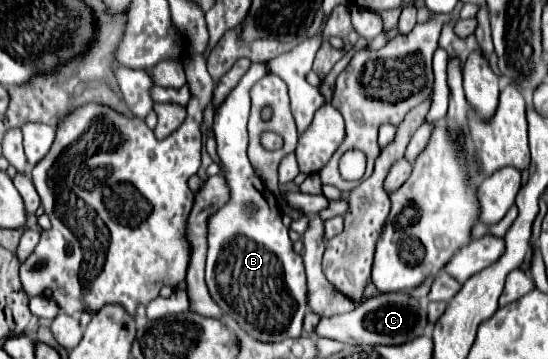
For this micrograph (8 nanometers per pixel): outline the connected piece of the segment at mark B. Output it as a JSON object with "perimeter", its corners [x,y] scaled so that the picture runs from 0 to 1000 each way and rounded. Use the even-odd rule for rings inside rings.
{"perimeter":[[[464,173],[438,234],[394,306],[394,423],[405,451],[405,490],[420,529],[420,557],[380,607],[376,791],[391,841],[420,875],[445,925],[474,953],[511,953],[518,936],[544,942],[551,930],[551,891],[558,875],[558,769],[551,752],[551,713],[533,696],[526,635],[515,624],[507,557],[485,529],[485,518],[478,518],[478,501],[464,485],[449,435],[449,340],[456,312],[453,256],[485,201],[485,178]],[[456,563],[471,574],[464,602],[449,591]]]}

